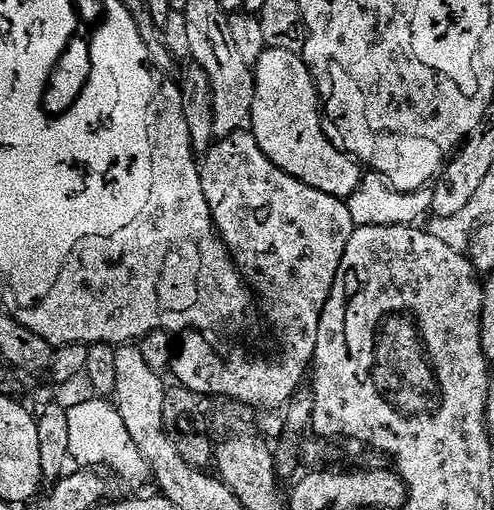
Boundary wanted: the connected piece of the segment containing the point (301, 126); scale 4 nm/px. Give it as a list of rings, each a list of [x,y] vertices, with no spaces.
[[[271,47],[262,52],[252,74],[254,100],[248,127],[266,158],[296,181],[320,189],[320,193],[349,200],[351,193],[361,185],[364,171],[350,155],[326,139],[322,131],[318,88],[305,58],[294,51]]]

